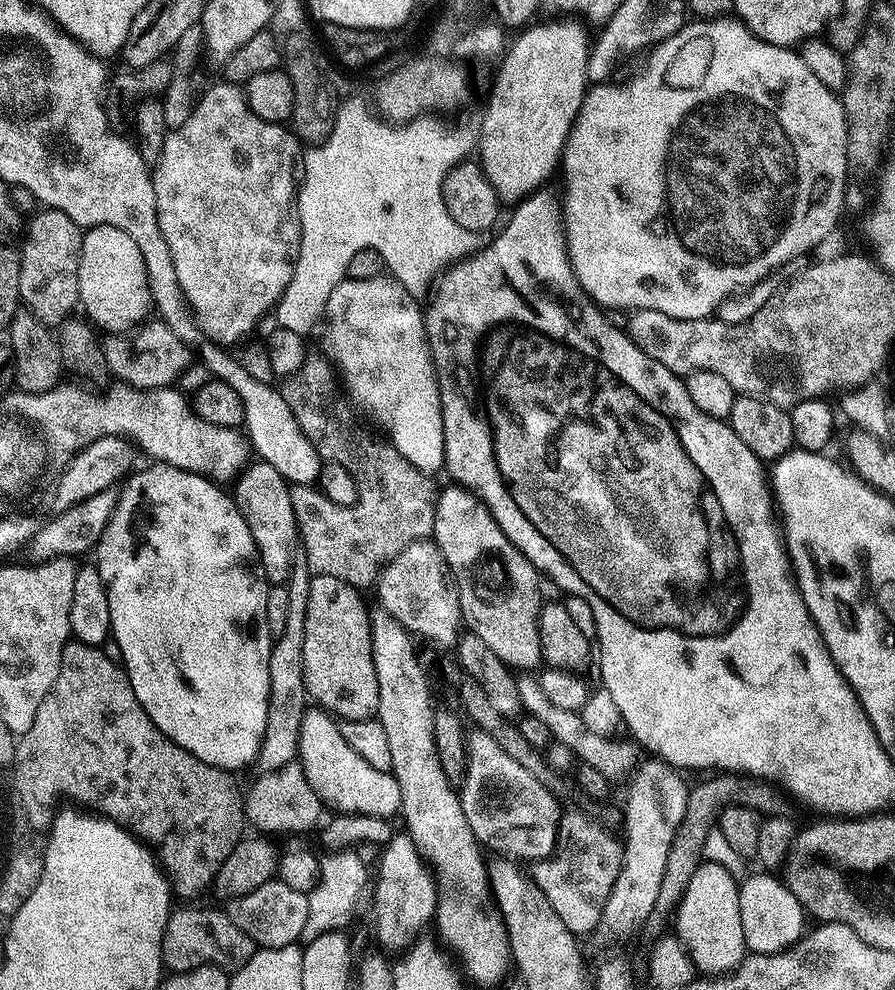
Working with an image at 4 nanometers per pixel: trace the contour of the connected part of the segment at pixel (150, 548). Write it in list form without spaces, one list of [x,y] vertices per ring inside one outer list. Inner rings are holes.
[[[152,462],[149,468],[127,477],[128,485],[118,492],[114,510],[110,514],[110,522],[106,530],[102,530],[102,538],[94,549],[94,566],[99,569],[102,582],[108,587],[110,602],[111,639],[116,639],[116,648],[120,651],[119,659],[128,673],[128,681],[134,690],[134,698],[142,702],[142,710],[150,714],[154,726],[166,734],[182,750],[194,754],[194,758],[202,758],[210,766],[237,770],[251,765],[259,754],[263,734],[267,724],[267,704],[270,698],[270,654],[273,646],[273,634],[266,622],[266,594],[270,587],[260,565],[260,555],[254,546],[254,538],[250,534],[250,526],[246,526],[246,518],[242,518],[236,509],[236,501],[231,495],[223,492],[219,483],[198,472],[187,472],[172,465]]]

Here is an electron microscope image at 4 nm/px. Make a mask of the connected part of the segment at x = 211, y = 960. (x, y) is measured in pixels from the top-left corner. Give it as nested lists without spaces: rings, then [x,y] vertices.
[[[196,906],[180,907],[169,916],[162,938],[162,958],[169,973],[188,972],[204,964],[235,970],[242,967],[258,951],[257,944],[245,932],[238,930],[238,926],[234,926],[227,911],[220,909],[219,912],[216,908],[192,908]]]

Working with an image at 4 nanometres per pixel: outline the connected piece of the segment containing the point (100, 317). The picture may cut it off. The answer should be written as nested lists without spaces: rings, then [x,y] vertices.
[[[103,224],[84,232],[78,266],[78,290],[79,307],[85,312],[83,315],[97,329],[105,328],[105,333],[128,332],[149,319],[152,295],[146,278],[146,262],[142,262],[142,250],[138,250],[134,238],[130,238],[126,230]]]

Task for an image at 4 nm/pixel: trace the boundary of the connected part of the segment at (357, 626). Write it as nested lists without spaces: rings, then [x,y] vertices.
[[[313,576],[306,609],[304,655],[305,686],[319,707],[343,720],[370,720],[378,710],[378,674],[374,674],[369,611],[360,602],[361,593],[345,580]]]

